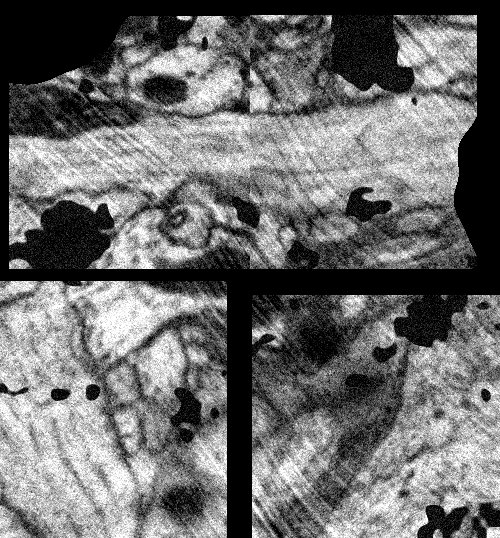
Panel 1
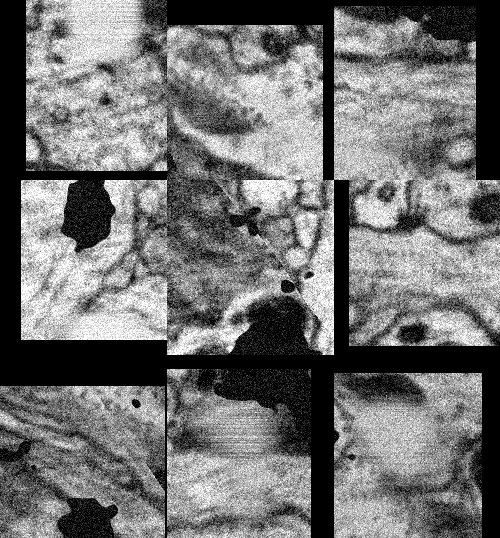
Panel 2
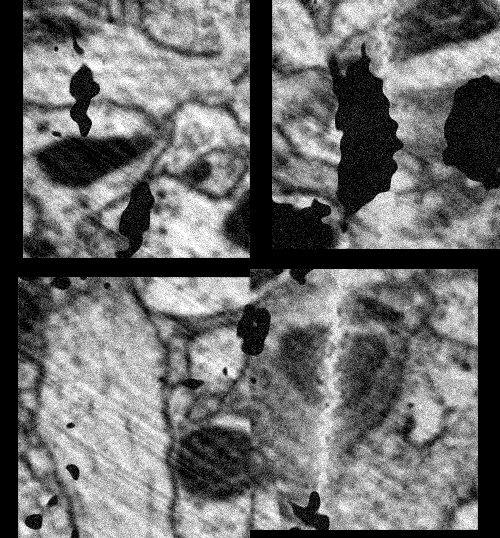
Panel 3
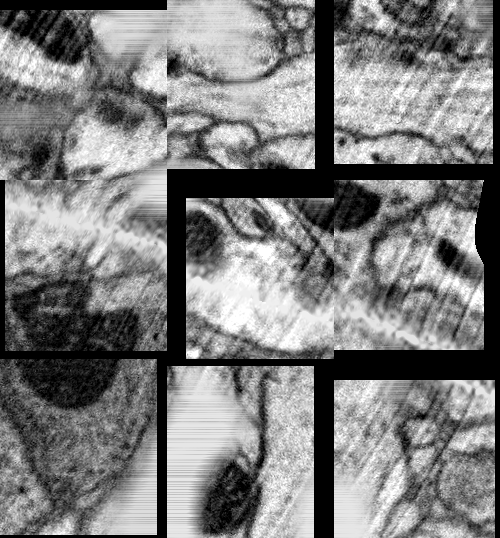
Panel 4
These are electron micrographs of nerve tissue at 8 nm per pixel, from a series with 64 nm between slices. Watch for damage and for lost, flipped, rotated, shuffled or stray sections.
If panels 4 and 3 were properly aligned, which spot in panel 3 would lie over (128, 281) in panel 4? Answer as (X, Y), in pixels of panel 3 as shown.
(292, 298)

